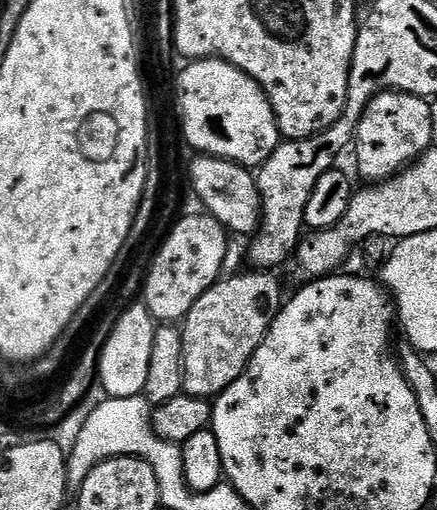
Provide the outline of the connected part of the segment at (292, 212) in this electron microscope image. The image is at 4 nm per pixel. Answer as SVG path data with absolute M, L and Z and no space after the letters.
M341 122L334 123L328 129L303 139L288 139L279 142L278 147L268 157L268 161L257 168L258 192L262 202L262 222L258 224L250 243L251 268L273 272L286 258L293 256L298 244L304 238L304 224L308 197L324 173L335 166L338 154L349 148L354 142L353 130L342 131Z

